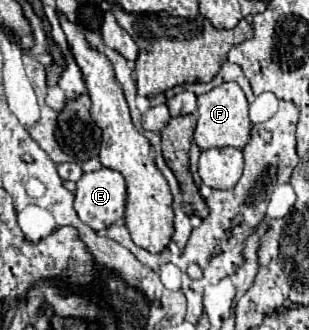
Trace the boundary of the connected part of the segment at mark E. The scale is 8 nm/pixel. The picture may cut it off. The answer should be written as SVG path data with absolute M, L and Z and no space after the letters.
M103 167L93 173L83 173L77 181L75 211L83 223L101 233L123 217L125 197L123 175Z

